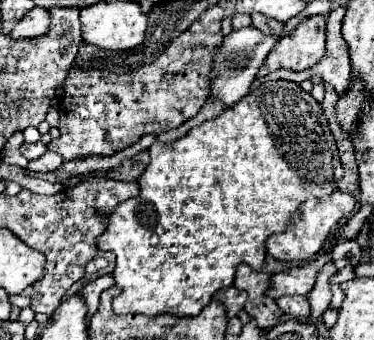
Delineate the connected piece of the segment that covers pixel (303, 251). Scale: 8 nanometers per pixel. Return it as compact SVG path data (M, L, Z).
M336 190L336 192L332 192L330 196L324 196L324 198L310 198L308 202L304 202L300 206L302 220L296 226L292 226L286 232L272 234L268 238L268 244L266 244L268 254L276 260L282 260L282 262L294 262L294 264L308 262L310 258L314 258L320 252L326 238L342 222L342 218L350 218L354 214L354 206L356 206L354 196L340 192L340 190Z

